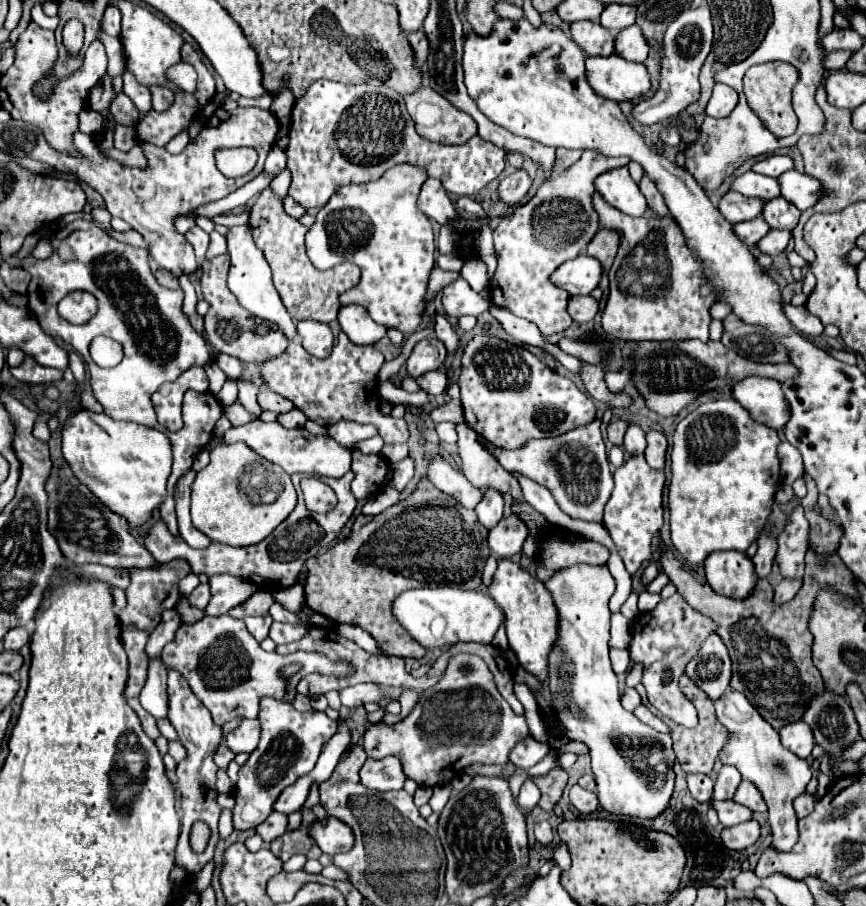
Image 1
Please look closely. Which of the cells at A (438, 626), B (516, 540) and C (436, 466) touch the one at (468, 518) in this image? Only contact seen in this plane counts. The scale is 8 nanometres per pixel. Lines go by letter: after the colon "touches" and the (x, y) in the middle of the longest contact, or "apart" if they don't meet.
A: touches (429, 587)
B: touches (488, 542)
C: touches (449, 495)

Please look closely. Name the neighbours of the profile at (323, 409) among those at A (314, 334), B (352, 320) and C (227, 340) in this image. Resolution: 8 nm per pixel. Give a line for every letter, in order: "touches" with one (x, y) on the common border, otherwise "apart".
A: touches (313, 354)
B: touches (354, 342)
C: touches (276, 355)

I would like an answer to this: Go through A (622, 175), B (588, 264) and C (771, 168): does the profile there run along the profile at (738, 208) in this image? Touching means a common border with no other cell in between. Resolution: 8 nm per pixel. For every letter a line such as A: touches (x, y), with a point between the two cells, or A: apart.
A: apart
B: apart
C: apart

